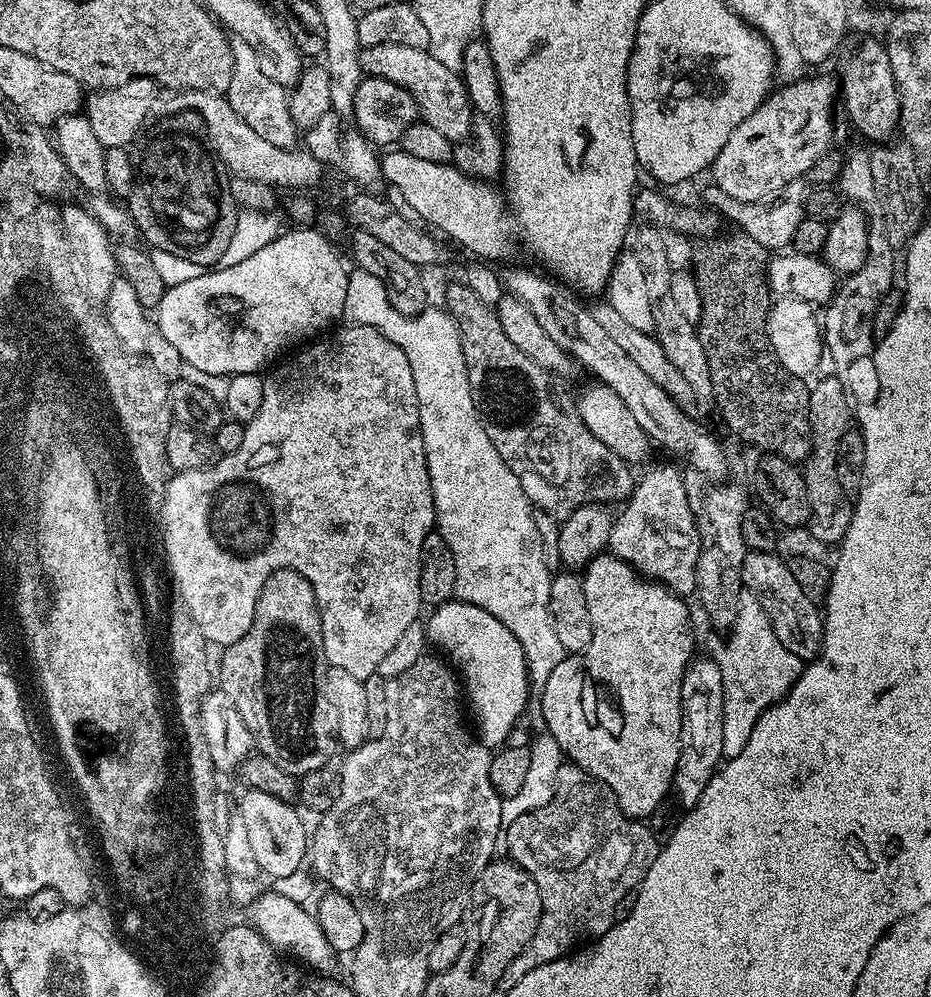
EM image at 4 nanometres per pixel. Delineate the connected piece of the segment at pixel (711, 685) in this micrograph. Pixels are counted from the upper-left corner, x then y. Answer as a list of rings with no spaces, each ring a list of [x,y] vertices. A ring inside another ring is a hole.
[[[693,659],[688,667],[684,669],[684,677],[682,678],[682,730],[680,731],[680,753],[678,754],[678,766],[676,773],[672,779],[675,799],[681,809],[687,810],[694,807],[702,798],[702,790],[706,790],[706,786],[710,782],[710,778],[715,776],[721,763],[724,751],[722,750],[722,714],[724,713],[724,687],[722,686],[722,670],[717,666],[715,659],[708,660]]]

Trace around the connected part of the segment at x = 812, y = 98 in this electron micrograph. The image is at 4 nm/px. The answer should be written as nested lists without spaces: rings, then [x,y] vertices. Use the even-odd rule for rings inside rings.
[[[810,76],[777,87],[746,122],[734,126],[734,134],[726,138],[726,146],[722,146],[710,169],[711,183],[717,184],[722,194],[730,194],[738,202],[763,204],[791,189],[788,187],[799,176],[807,177],[812,167],[825,159],[824,151],[832,144],[832,95],[837,95],[838,84],[828,76]]]

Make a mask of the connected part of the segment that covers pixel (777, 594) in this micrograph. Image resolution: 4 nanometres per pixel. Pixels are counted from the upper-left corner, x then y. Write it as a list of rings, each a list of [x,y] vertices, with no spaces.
[[[749,552],[744,555],[741,585],[762,606],[771,629],[786,650],[802,662],[810,662],[820,653],[823,644],[824,626],[817,603],[806,597],[798,582],[791,576],[787,561],[773,552]]]

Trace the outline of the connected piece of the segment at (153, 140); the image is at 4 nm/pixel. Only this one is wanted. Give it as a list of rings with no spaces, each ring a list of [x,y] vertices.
[[[179,112],[155,121],[135,145],[139,179],[126,197],[126,208],[131,223],[140,227],[152,248],[216,266],[233,237],[238,205],[228,189],[226,169],[208,143],[208,131],[196,112]]]

